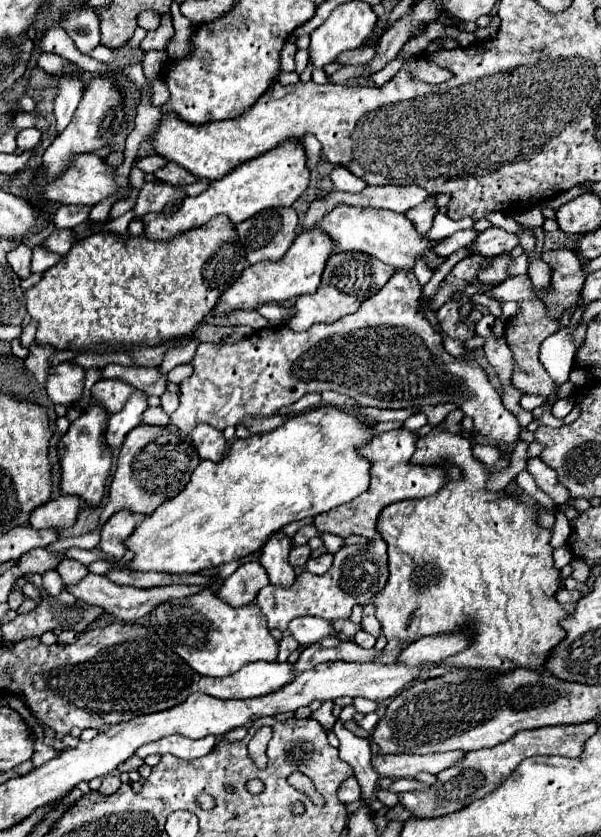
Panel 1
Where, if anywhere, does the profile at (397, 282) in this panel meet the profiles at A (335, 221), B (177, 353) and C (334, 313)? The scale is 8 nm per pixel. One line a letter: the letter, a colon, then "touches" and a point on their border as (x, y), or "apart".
A: touches (403, 269)
B: touches (194, 353)
C: touches (343, 315)

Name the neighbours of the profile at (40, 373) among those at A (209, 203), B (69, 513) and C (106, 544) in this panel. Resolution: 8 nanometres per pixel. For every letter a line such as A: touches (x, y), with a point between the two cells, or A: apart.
A: apart
B: apart
C: apart

